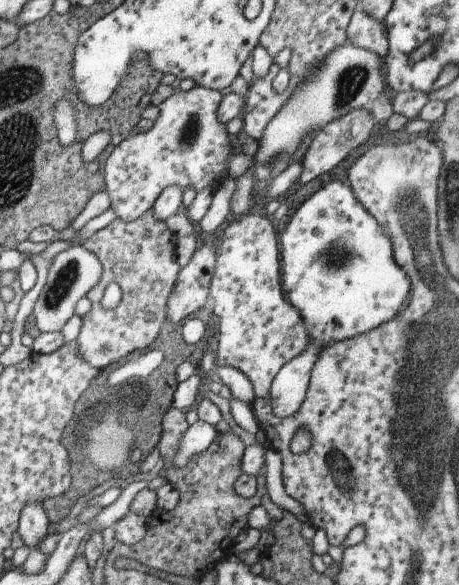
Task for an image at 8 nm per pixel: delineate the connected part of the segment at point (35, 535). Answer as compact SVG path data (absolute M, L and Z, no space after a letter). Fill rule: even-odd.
M40 501L28 504L20 516L19 535L23 545L29 550L39 547L47 535L51 534L50 526L51 522L43 504Z

